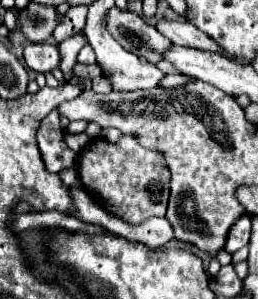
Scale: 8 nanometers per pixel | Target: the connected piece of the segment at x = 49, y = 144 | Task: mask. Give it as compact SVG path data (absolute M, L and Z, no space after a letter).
M56 109L48 113L38 127L38 147L48 171L58 173L66 167L76 169L76 153L70 151L64 143L64 133Z

